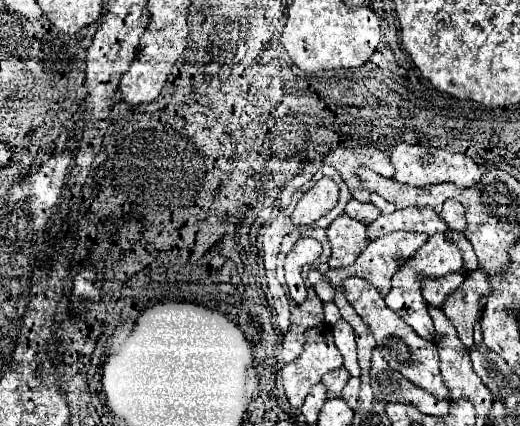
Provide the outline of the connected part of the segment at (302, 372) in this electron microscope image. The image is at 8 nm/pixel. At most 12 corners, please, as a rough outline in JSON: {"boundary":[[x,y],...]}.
{"boundary":[[312,328],[282,368],[294,408],[328,370],[344,366],[330,328]]}

